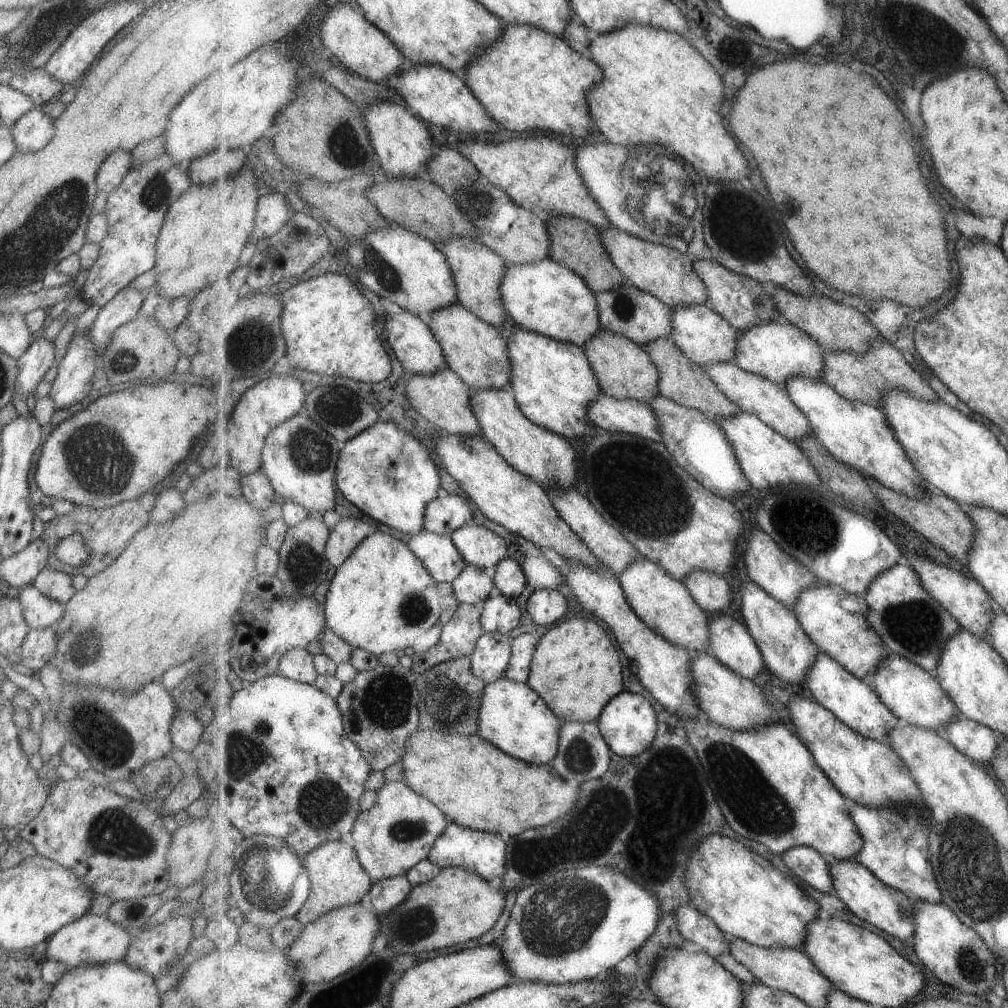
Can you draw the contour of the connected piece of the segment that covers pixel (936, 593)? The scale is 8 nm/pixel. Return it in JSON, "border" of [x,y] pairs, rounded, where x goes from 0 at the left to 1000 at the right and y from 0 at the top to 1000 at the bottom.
{"border":[[[896,545],[896,557],[911,567],[917,582],[926,590],[948,614],[954,619],[955,623],[961,624],[969,631],[981,635],[981,624],[983,623],[986,611],[985,601],[981,600],[979,593],[980,584],[976,582],[968,573],[961,573],[955,567],[949,567],[939,563],[939,562],[931,562],[924,556],[918,556],[914,552],[898,550]]]}

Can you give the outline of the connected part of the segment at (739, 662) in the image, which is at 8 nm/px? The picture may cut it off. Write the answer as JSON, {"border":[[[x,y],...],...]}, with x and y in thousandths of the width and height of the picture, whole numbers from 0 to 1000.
{"border":[[[715,609],[705,612],[704,626],[706,630],[703,648],[743,675],[749,675],[755,669],[760,657],[740,619]]]}

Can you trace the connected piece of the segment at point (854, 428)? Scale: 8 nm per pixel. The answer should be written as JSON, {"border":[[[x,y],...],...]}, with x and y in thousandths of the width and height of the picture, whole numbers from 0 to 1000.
{"border":[[[799,372],[783,374],[780,381],[786,399],[802,413],[807,429],[829,455],[855,468],[858,474],[871,476],[891,489],[910,495],[919,490],[918,484],[923,483],[922,478],[890,435],[874,403],[842,397],[818,377]]]}

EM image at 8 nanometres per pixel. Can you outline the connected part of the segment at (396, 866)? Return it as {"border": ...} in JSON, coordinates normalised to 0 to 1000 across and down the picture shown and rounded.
{"border":[[[400,775],[385,776],[374,785],[374,789],[374,798],[356,809],[352,821],[347,825],[358,857],[371,875],[382,870],[403,869],[414,856],[425,851],[433,833],[446,818],[445,812],[438,802]]]}

